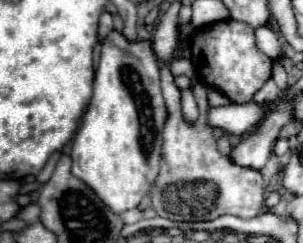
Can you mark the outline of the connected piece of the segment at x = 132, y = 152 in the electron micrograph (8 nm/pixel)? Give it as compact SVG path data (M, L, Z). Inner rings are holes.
M112 30L100 50L90 106L72 142L72 174L84 180L112 212L124 214L136 208L158 176L164 122L166 104L152 44L128 42Z

